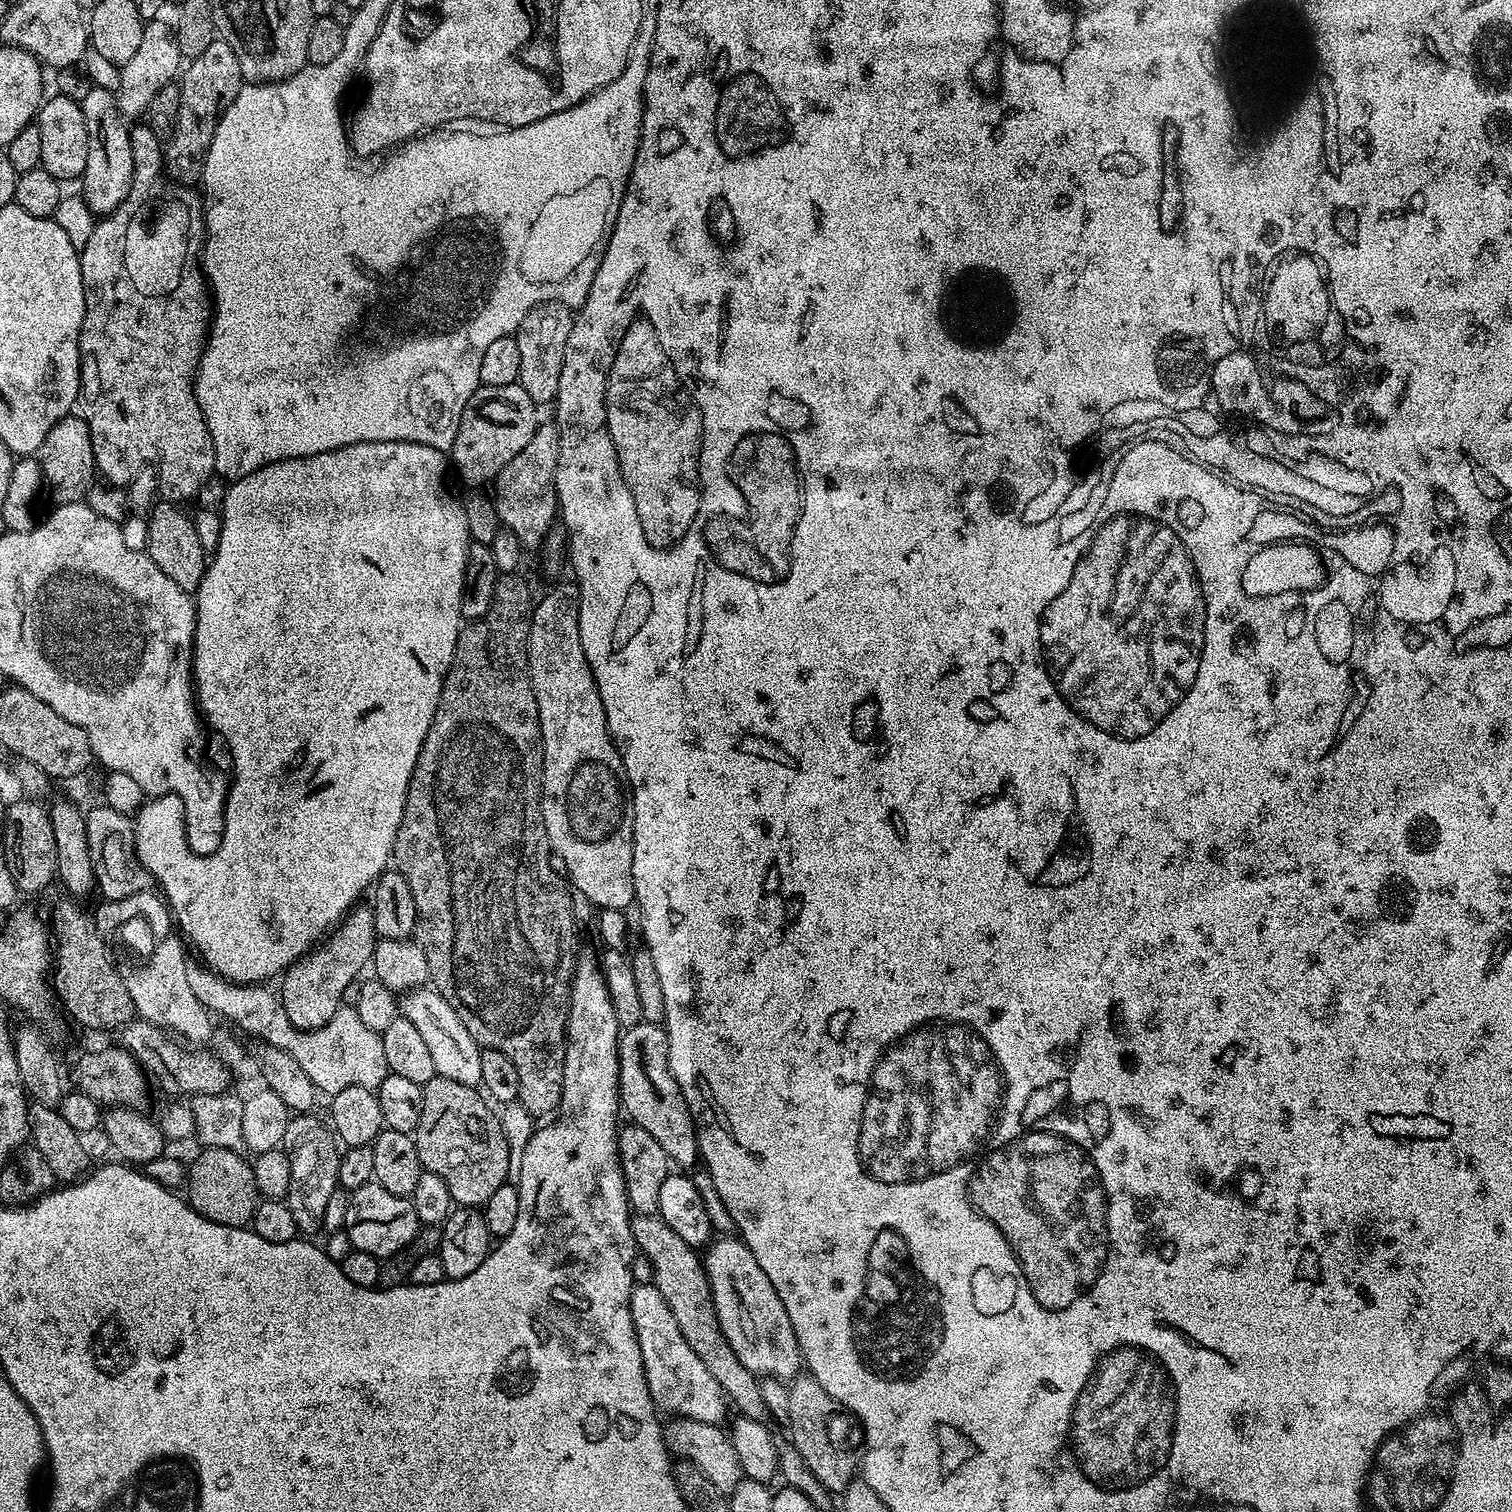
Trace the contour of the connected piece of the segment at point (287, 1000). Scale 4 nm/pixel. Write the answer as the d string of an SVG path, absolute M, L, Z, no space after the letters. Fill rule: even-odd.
M357 906L336 925L319 947L292 964L283 973L278 987L278 995L289 1023L299 1031L308 1032L330 1022L342 1007L346 986L357 983L356 975L371 965L377 939L371 907Z

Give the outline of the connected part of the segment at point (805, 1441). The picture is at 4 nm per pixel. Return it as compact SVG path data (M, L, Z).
M800 1374L788 1384L790 1394L790 1418L786 1421L786 1432L792 1441L792 1445L802 1454L802 1462L810 1466L810 1474L818 1478L818 1482L833 1494L843 1494L852 1483L858 1472L858 1464L852 1461L852 1456L844 1448L839 1448L832 1441L832 1436L828 1433L828 1423L832 1420L832 1415L838 1412L836 1399L810 1374Z

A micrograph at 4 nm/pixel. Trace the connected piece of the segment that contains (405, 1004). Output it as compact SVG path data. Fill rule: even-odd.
M431 986L414 988L411 992L403 993L398 1004L398 1012L416 1027L419 1036L425 1040L438 1076L453 1079L470 1088L476 1088L480 1084L482 1078L481 1047L470 1034L470 1030L462 1026L462 1018L454 1014L454 1006L450 1006L450 1002L442 998L442 994L438 994Z

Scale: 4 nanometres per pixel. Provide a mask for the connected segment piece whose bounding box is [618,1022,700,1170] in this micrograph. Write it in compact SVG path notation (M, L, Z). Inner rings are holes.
M638 1023L633 1028L625 1028L620 1034L618 1046L618 1062L620 1063L620 1107L623 1115L631 1123L642 1126L654 1134L658 1146L666 1150L669 1161L676 1164L677 1169L692 1170L697 1167L700 1160L700 1147L696 1137L696 1124L692 1121L690 1110L686 1106L686 1098L670 1070L670 1058L668 1057L668 1034L659 1024Z

